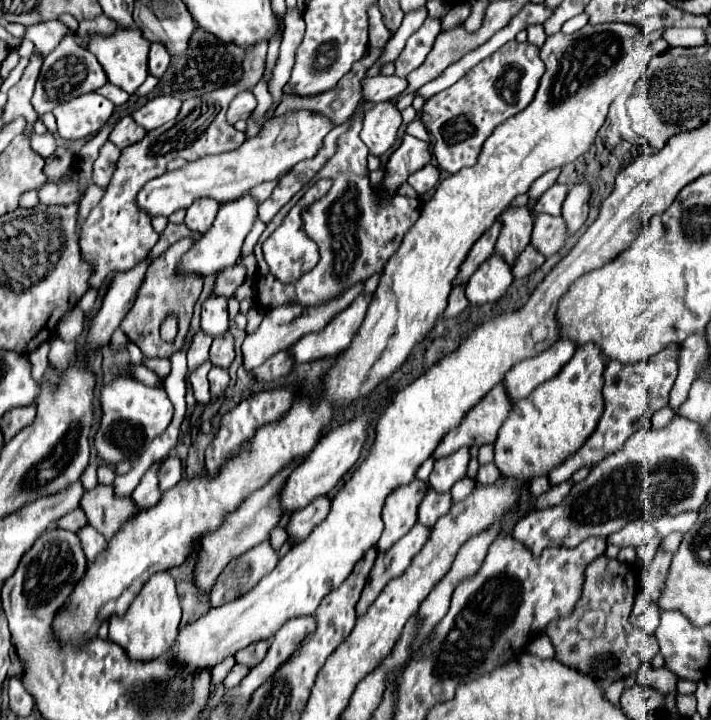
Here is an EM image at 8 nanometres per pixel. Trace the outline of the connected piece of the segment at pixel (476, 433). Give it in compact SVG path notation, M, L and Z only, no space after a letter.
M504 384L494 386L434 450L434 458L444 458L462 446L484 446L494 444L502 422L512 412L514 404L508 404L504 396Z

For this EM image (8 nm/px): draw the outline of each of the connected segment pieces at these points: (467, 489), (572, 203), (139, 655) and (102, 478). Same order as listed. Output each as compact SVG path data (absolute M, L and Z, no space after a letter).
M462 478L462 480L458 480L458 482L452 486L452 490L450 490L450 494L452 494L452 502L460 502L460 500L464 500L472 490L474 490L474 480L470 480L470 478Z
M580 182L574 184L572 192L568 192L564 206L562 206L562 216L568 224L568 232L574 234L588 218L588 200L590 200L590 184Z
M158 572L136 594L136 600L132 600L126 614L110 616L108 636L112 642L116 642L124 648L124 652L130 660L150 662L150 660L160 658L162 654L166 654L172 648L174 638L178 634L180 614L182 612L180 612L180 602L178 602L176 588L174 588L174 578L168 572Z
M102 462L102 464L98 466L98 484L112 484L114 478L116 478L114 470L112 470L108 464Z

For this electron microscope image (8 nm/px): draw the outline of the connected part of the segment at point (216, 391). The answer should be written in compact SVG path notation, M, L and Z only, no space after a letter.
M212 366L210 374L208 374L208 380L210 380L210 392L212 392L212 396L218 398L218 396L224 394L224 390L226 390L226 386L228 386L228 382L230 382L228 370Z

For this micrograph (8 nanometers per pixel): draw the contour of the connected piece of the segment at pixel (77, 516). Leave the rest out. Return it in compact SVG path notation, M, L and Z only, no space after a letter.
M76 508L74 512L70 512L68 516L62 516L58 520L58 528L70 530L70 532L80 532L80 528L84 528L84 524L88 524L88 518L84 516L82 508Z

